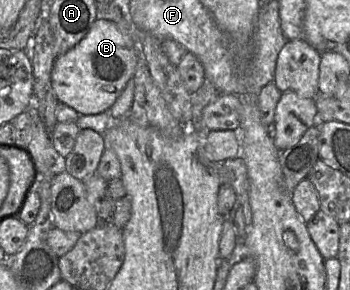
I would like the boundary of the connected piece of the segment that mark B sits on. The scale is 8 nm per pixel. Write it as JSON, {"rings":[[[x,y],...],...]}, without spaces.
{"rings":[[[96,19],[78,44],[55,59],[51,70],[51,86],[57,100],[74,109],[79,115],[108,112],[127,82],[133,79],[137,63],[138,41],[135,37],[124,34],[112,21]]]}

